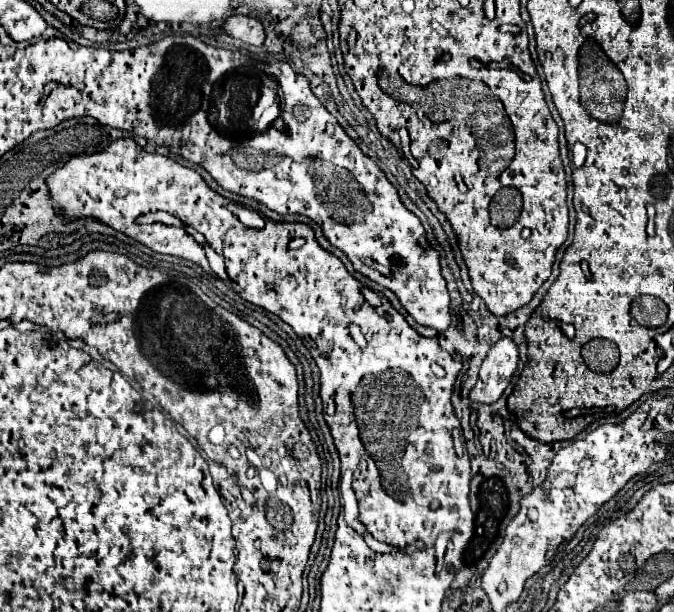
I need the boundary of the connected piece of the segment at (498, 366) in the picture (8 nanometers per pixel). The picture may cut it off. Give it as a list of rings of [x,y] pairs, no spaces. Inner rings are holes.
[[[502,338],[492,344],[488,356],[480,366],[480,376],[476,386],[470,390],[470,400],[492,404],[496,402],[504,388],[510,384],[518,368],[518,348],[512,338]]]

